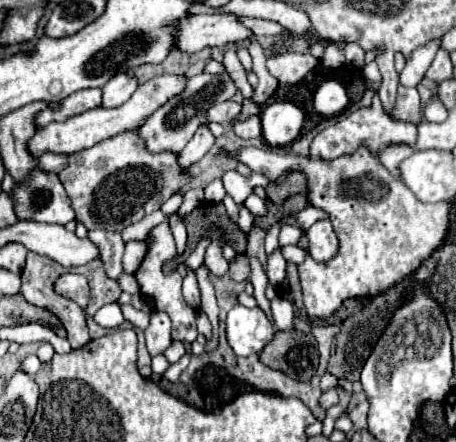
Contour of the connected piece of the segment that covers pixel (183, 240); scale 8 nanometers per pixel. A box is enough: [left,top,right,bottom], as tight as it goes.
[171,215,187,255]

